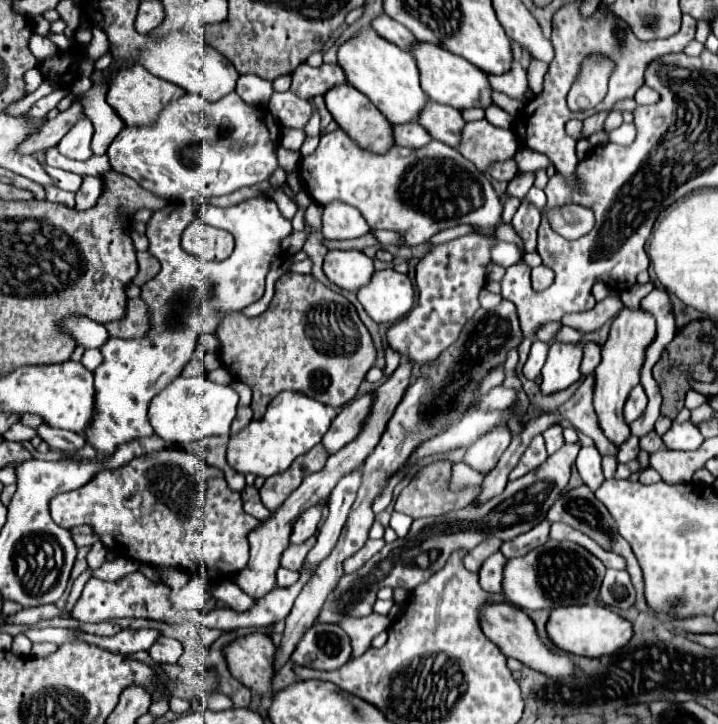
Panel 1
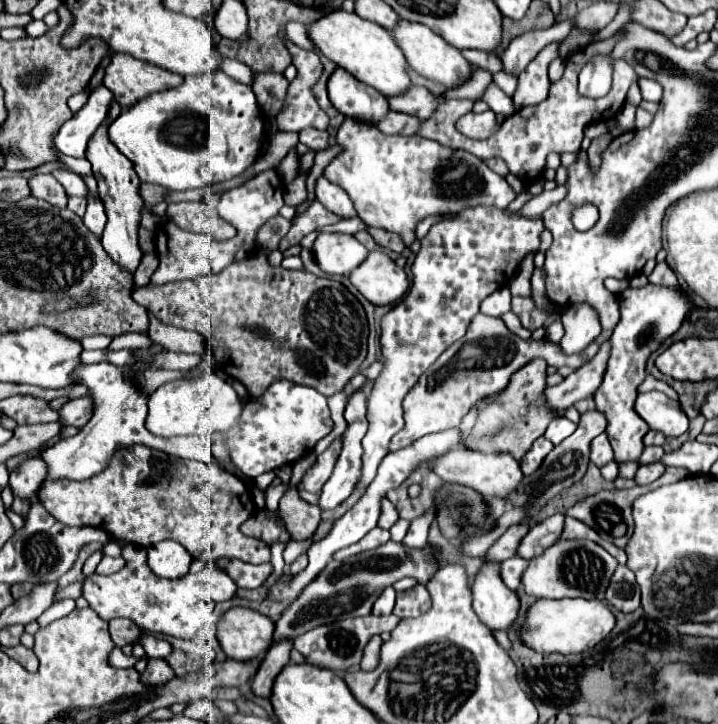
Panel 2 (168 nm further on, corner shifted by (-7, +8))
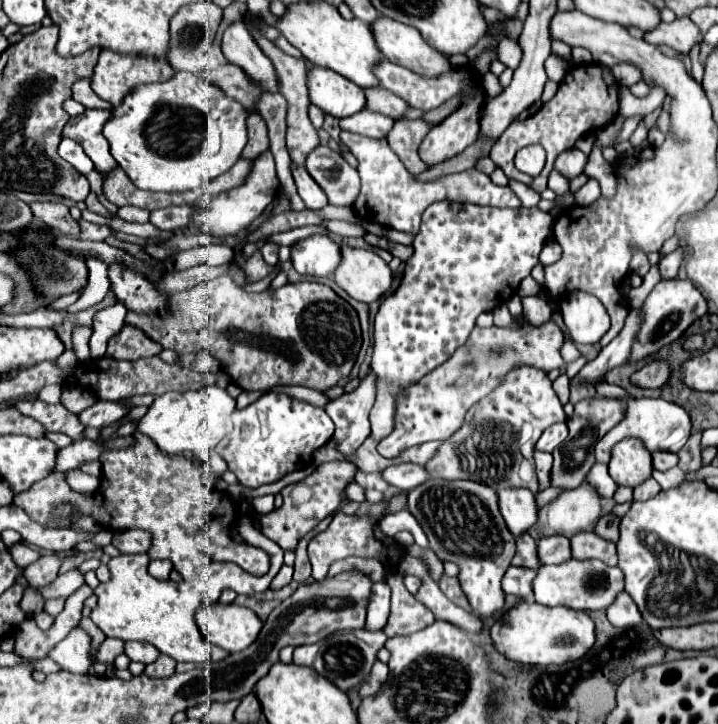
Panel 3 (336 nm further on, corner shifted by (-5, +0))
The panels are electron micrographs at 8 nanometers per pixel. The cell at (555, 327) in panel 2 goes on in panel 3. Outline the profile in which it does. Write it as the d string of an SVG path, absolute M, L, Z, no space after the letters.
M567 339L565 343L563 343L561 347L561 357L565 363L571 363L571 361L575 361L575 359L579 359L581 357L581 353L575 349L575 345Z

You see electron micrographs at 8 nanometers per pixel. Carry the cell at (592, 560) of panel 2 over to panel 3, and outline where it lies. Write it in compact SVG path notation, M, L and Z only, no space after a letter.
M571 559L561 565L543 565L537 571L533 583L537 603L547 607L565 605L577 611L605 611L623 589L625 589L623 571L619 567L607 567L603 561L595 561L595 559L587 559L587 561Z

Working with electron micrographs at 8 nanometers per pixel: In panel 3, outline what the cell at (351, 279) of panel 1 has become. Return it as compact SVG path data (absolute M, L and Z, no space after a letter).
M309 235L291 247L291 261L299 275L331 277L339 265L339 243L327 235Z

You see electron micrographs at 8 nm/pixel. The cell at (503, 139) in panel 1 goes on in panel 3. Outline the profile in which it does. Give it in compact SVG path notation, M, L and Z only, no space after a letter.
M383 59L375 67L373 73L379 79L379 87L389 89L391 93L405 99L405 103L409 107L415 107L415 109L421 109L421 111L429 111L433 107L443 105L451 97L461 95L459 107L451 115L447 115L437 127L433 127L431 135L427 135L423 139L423 143L419 145L419 157L423 159L423 163L437 165L445 159L451 159L451 157L459 155L461 151L465 151L469 145L475 143L477 131L479 131L479 117L481 117L481 109L483 109L483 103L485 103L485 89L483 89L483 83L481 83L481 75L475 69L463 65L463 67L451 67L449 71L445 71L437 77L425 77L425 75L417 75L417 73L405 69L405 67L399 67L399 65Z

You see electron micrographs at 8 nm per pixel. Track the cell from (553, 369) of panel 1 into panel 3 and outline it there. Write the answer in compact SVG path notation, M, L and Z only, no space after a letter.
M587 291L567 295L561 303L561 313L575 343L597 343L609 329L609 315L603 303Z

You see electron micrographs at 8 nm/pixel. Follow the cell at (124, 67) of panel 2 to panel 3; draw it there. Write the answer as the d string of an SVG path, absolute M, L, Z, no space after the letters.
M101 49L99 61L95 65L95 71L91 75L91 87L97 91L99 97L103 97L105 101L109 101L111 105L119 105L123 101L123 95L127 91L131 91L131 87L139 85L139 83L157 83L163 79L171 79L173 75L173 67L169 65L167 59L163 57L149 57L149 55L133 55L133 53L117 53L111 49Z

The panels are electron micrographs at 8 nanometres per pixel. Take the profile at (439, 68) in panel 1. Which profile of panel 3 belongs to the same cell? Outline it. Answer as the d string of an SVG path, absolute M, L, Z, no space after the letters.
M377 17L371 23L371 29L377 49L387 61L419 75L441 75L441 71L451 69L451 63L437 49L431 49L413 27L387 17Z

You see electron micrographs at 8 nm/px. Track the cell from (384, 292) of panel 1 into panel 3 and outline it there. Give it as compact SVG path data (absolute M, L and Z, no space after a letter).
M341 245L341 263L333 273L333 279L353 299L373 303L389 291L393 273L377 253Z

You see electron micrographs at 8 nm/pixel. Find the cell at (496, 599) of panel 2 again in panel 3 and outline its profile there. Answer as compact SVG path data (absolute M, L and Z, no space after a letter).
M427 479L409 491L407 509L419 521L435 555L459 567L459 583L473 611L489 617L503 609L505 593L501 579L515 555L515 537L503 521L495 489L475 481Z

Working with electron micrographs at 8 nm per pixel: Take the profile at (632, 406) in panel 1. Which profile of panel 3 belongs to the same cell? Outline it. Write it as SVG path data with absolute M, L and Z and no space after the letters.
M629 399L627 401L627 413L621 423L617 423L597 445L595 445L595 457L599 463L609 463L611 449L619 439L625 437L637 437L643 441L643 445L653 453L653 451L669 451L677 453L689 439L691 431L691 417L689 413L665 399Z

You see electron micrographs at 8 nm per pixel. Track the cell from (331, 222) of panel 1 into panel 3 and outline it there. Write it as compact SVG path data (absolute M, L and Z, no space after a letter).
M291 163L291 175L297 185L297 193L303 199L305 207L309 209L323 209L327 205L327 197L323 195L323 189L313 181L313 177L307 173L305 165Z

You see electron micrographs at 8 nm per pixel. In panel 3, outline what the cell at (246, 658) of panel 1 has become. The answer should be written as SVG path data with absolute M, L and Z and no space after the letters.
M217 601L217 603L203 603L203 605L199 607L199 611L195 613L195 621L197 621L201 633L205 635L205 639L207 639L211 645L223 647L223 649L229 651L229 653L247 649L247 647L255 641L255 637L257 637L259 631L261 631L261 625L263 625L263 623L259 621L259 617L257 617L251 609L241 607L241 605L235 605L235 603L227 603L227 605L225 605L225 603L221 603L221 601Z

